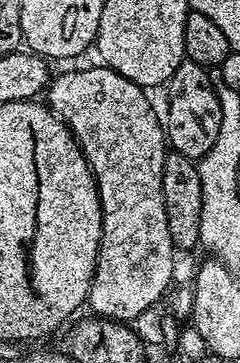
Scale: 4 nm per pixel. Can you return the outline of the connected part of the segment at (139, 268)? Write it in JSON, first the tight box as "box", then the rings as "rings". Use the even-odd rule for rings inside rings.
{"box":[44,65,176,324],"rings":[[[105,65],[86,67],[83,71],[66,71],[51,78],[44,99],[51,111],[70,128],[90,163],[98,183],[98,196],[102,206],[102,236],[98,250],[98,264],[92,277],[88,307],[99,319],[129,324],[149,306],[156,304],[170,290],[174,279],[176,248],[172,233],[168,233],[168,213],[164,213],[162,170],[168,150],[163,120],[154,112],[145,90],[137,87],[128,77],[120,77]]]}

